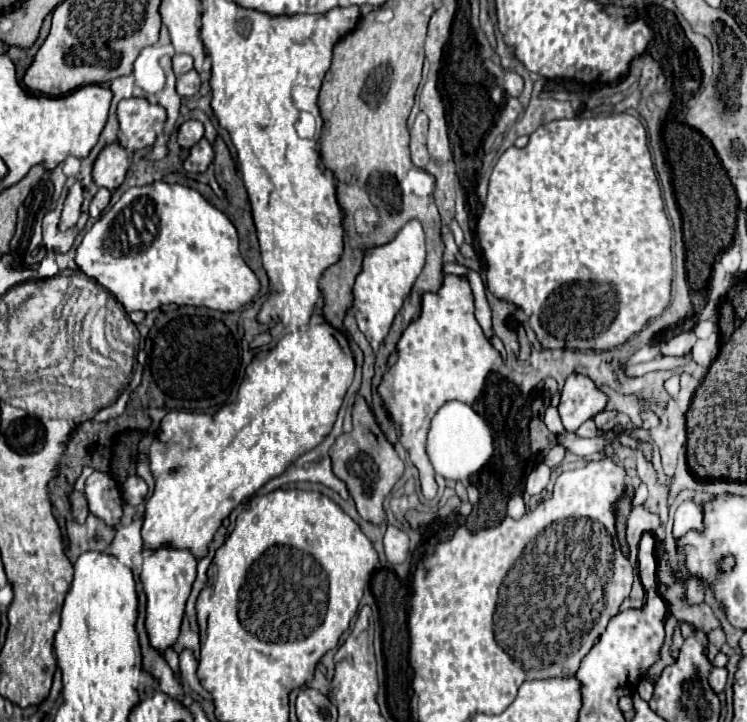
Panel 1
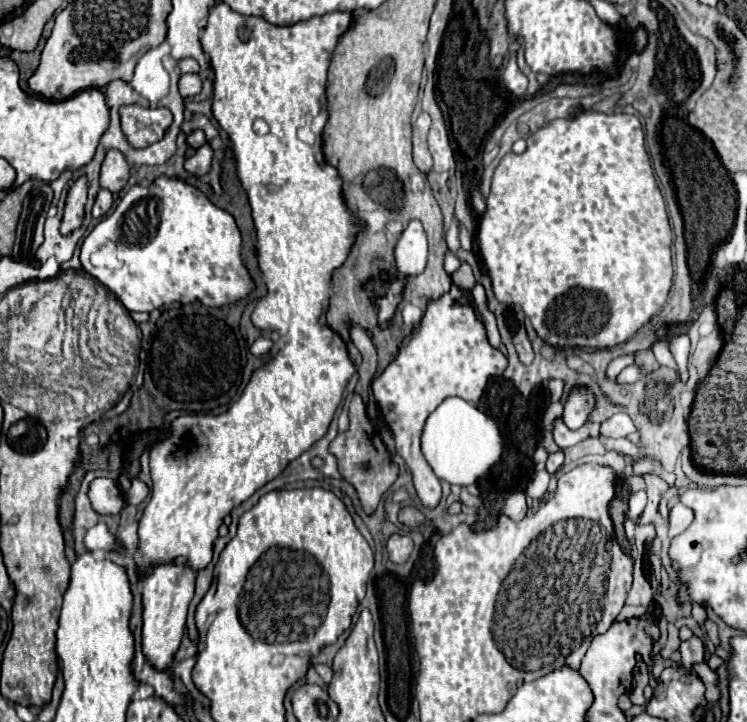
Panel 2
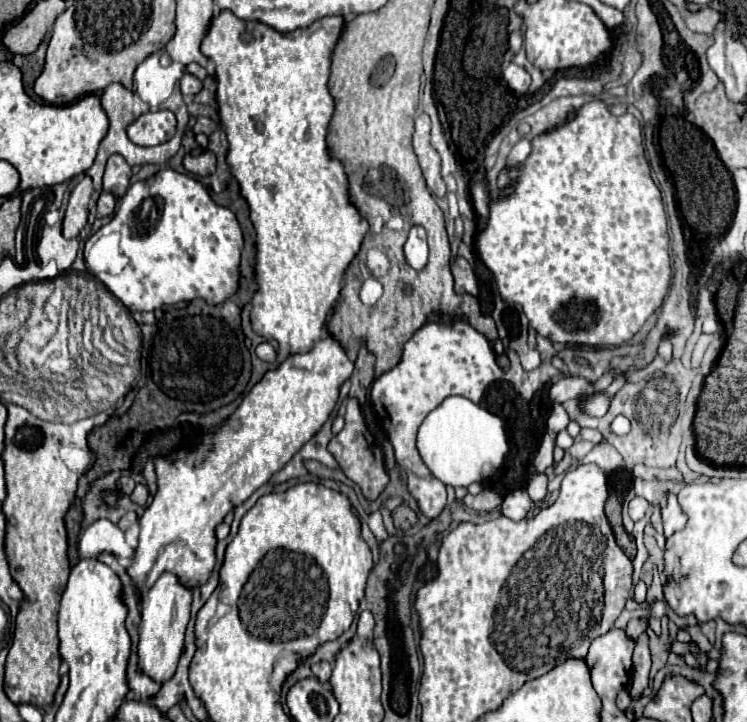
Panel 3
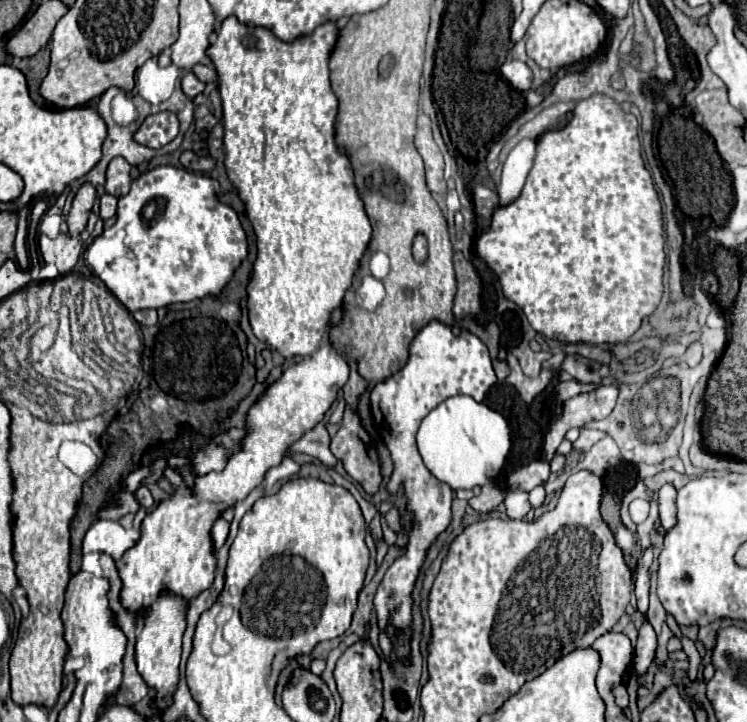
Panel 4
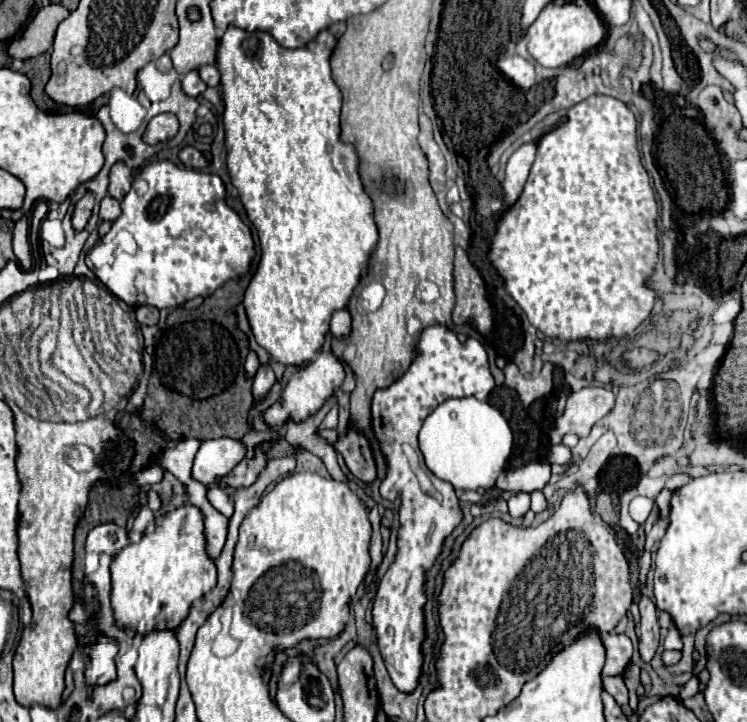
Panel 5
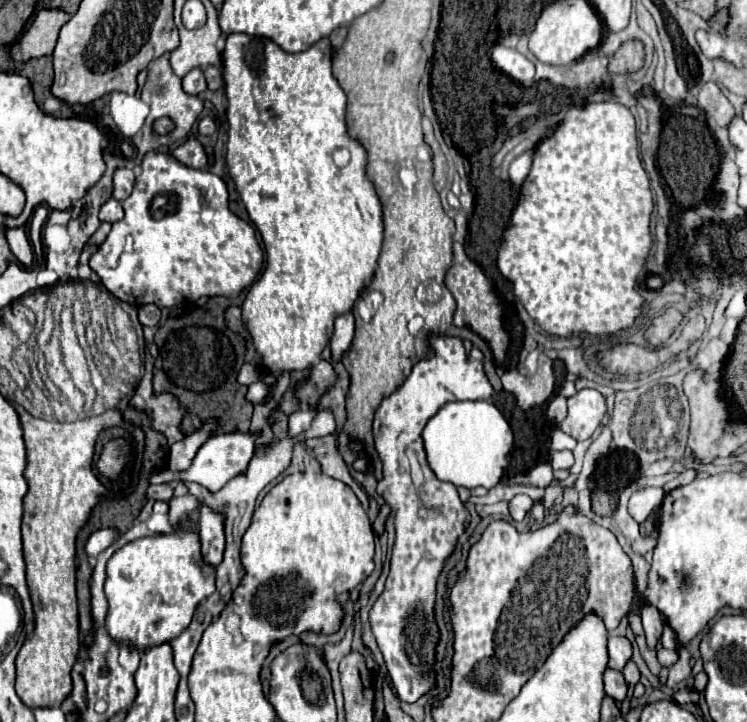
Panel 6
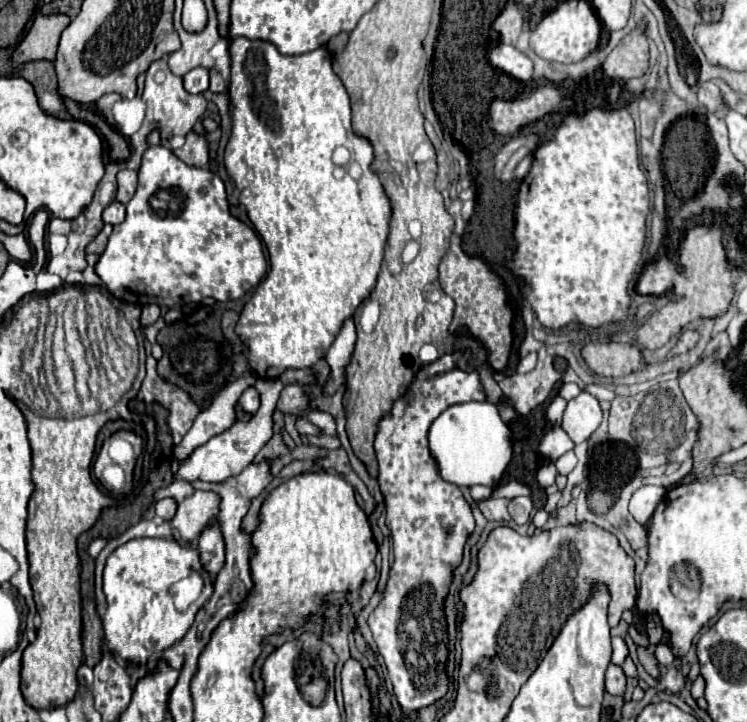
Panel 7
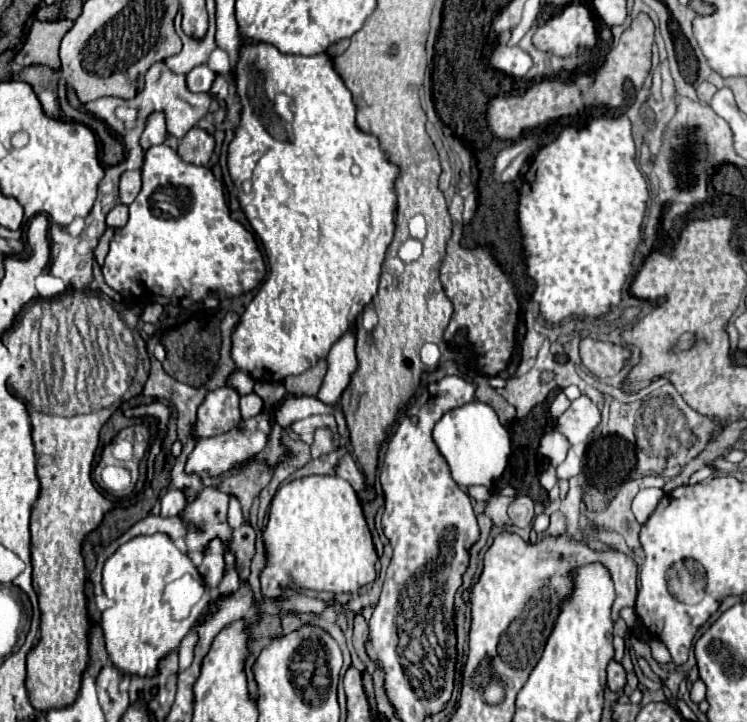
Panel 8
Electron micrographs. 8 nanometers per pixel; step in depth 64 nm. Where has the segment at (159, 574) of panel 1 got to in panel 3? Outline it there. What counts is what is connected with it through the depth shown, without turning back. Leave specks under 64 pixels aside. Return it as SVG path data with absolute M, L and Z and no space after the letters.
M170 572L162 574L154 584L154 588L150 588L142 598L140 604L142 626L140 626L140 642L138 642L140 670L158 684L168 682L176 672L184 646L184 630L190 620L190 604L192 604L192 592L184 588L178 582L178 578Z

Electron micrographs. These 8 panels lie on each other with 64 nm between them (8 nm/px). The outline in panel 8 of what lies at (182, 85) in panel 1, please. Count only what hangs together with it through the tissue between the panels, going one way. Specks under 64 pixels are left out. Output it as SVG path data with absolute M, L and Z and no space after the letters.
M200 64L196 68L192 68L186 74L186 82L188 82L188 90L190 92L208 92L212 82L216 78L216 72L212 72L206 64Z

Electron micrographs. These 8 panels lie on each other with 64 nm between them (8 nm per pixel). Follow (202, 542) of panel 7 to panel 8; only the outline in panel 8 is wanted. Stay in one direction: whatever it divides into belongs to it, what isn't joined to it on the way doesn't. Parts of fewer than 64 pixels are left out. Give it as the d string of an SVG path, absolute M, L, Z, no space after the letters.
M212 540L208 544L208 552L204 556L202 566L198 568L200 576L206 580L208 588L218 588L222 574L224 574L224 560L222 560L222 542Z

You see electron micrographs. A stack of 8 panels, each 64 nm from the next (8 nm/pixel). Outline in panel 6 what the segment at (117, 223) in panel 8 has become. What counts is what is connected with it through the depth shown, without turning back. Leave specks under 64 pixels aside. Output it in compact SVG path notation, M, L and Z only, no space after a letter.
M110 198L102 208L100 208L100 220L102 222L118 222L118 220L122 220L122 216L124 216L124 210L122 210L122 206L120 206L120 202L118 200L114 200L114 198Z

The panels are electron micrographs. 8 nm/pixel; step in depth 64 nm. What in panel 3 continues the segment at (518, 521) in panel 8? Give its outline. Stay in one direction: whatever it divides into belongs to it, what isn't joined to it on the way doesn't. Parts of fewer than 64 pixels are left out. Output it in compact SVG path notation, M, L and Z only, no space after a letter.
M514 490L504 498L502 514L510 520L522 520L522 518L526 518L530 504L532 504L532 500L526 490Z

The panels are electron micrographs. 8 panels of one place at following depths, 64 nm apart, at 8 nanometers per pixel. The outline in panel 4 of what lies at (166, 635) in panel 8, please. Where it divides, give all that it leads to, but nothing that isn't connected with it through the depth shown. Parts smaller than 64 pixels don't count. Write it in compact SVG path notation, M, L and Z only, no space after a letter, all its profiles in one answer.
M324 344L320 346L314 354L306 356L302 362L290 366L276 384L268 386L266 392L260 396L260 400L250 408L248 414L248 436L242 442L242 448L238 452L232 454L232 458L228 460L226 468L222 472L210 472L206 476L194 476L196 478L196 486L194 490L186 488L182 482L182 476L178 472L174 472L172 468L166 468L164 476L174 484L176 492L172 494L172 498L160 502L152 512L148 512L148 516L142 522L142 536L140 540L128 548L124 552L124 556L116 562L118 568L118 576L122 580L122 590L120 590L120 604L134 614L146 614L154 600L160 596L160 592L170 592L178 598L184 600L192 600L194 596L198 596L198 592L204 592L206 588L210 588L210 584L214 582L214 570L216 570L216 558L214 558L214 548L212 548L212 540L210 540L210 528L214 524L216 518L220 518L220 512L234 506L236 502L240 502L242 498L246 498L246 494L250 490L254 490L264 474L272 468L278 466L286 454L286 450L292 446L294 440L298 440L306 430L314 428L324 412L330 408L330 404L334 402L338 390L346 384L348 380L348 362L330 346Z

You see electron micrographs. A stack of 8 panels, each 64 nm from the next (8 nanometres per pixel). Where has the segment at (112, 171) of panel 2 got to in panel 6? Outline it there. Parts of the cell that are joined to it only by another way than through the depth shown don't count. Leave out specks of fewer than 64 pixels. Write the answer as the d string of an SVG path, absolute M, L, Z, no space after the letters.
M122 168L122 170L116 170L116 174L114 174L114 198L116 200L126 200L126 196L130 196L130 192L132 192L132 188L134 188L134 172L132 170L126 170L126 168Z

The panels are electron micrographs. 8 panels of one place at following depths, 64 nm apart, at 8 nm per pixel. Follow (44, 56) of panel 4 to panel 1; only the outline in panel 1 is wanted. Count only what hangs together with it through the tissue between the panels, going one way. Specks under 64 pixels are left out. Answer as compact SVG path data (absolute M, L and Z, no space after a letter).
M46 18L44 26L42 26L42 32L40 32L40 38L38 38L38 42L36 42L32 48L26 48L26 50L24 50L24 48L16 48L16 46L12 46L12 48L8 50L8 56L10 56L12 62L16 64L18 78L22 78L24 72L26 72L26 68L32 64L32 60L34 60L38 48L42 46L42 42L44 42L44 38L46 38L46 34L48 34L48 30L50 30L50 18Z

